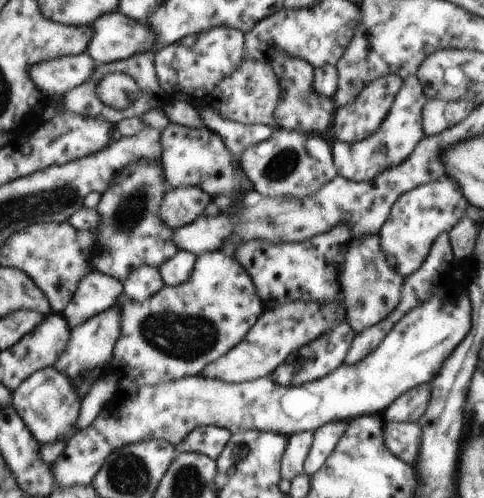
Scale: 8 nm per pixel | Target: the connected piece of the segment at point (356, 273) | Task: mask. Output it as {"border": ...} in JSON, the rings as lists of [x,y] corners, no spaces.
{"border":[[[379,235],[353,241],[339,272],[341,294],[346,302],[346,322],[356,333],[376,326],[378,320],[396,310],[402,296],[403,278],[392,270],[380,252]]]}

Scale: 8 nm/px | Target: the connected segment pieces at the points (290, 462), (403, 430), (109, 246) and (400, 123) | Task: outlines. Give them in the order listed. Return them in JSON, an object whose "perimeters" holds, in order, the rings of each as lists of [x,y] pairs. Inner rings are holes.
{"perimeters":[[[[314,430],[288,435],[288,444],[282,454],[280,476],[292,480],[304,473],[304,461],[314,444]]],[[[396,422],[385,423],[384,442],[386,448],[405,463],[415,465],[418,460],[418,448],[422,442],[422,430],[420,424],[396,424]]],[[[156,160],[134,162],[114,178],[95,208],[102,216],[95,230],[98,250],[92,252],[92,268],[124,282],[140,266],[159,269],[176,256],[179,249],[174,244],[174,229],[160,220],[160,208],[168,190],[166,173]]],[[[416,75],[406,76],[403,80],[404,84],[392,102],[384,122],[374,134],[358,142],[334,142],[332,154],[338,175],[357,183],[372,181],[383,170],[402,164],[423,139],[422,113],[427,98]]]]}

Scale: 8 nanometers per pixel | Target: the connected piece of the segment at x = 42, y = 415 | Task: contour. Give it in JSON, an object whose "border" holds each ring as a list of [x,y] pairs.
{"border":[[[48,367],[34,372],[11,394],[16,414],[23,417],[24,424],[27,424],[40,445],[67,441],[78,434],[76,420],[82,410],[81,398],[72,380],[58,368]]]}

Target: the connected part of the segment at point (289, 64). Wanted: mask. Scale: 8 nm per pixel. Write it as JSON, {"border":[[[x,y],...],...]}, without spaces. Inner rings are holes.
{"border":[[[284,52],[274,54],[272,66],[274,66],[274,74],[278,77],[278,86],[280,86],[280,100],[274,110],[275,127],[324,136],[332,126],[338,105],[332,98],[324,98],[324,96],[316,94],[316,90],[314,90],[315,68],[308,62],[294,58],[290,54],[284,54]]]}

